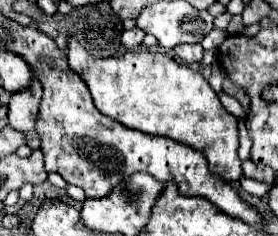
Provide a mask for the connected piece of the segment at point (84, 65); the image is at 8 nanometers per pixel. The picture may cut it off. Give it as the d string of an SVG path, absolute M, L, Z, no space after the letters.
M69 38L67 58L69 66L89 86L101 114L127 128L153 136L167 136L203 152L211 174L217 174L227 182L241 178L237 118L225 110L219 96L199 72L177 64L165 54L151 52L127 52L119 58L93 58L75 38Z

